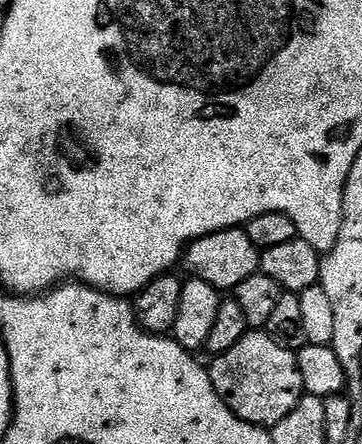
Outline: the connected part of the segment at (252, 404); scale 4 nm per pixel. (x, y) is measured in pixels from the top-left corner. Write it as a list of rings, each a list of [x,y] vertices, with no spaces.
[[[265,330],[247,331],[228,353],[215,355],[209,361],[210,380],[224,405],[228,405],[236,417],[252,425],[274,427],[302,400],[304,390],[297,354],[284,349],[284,345],[276,345]]]

